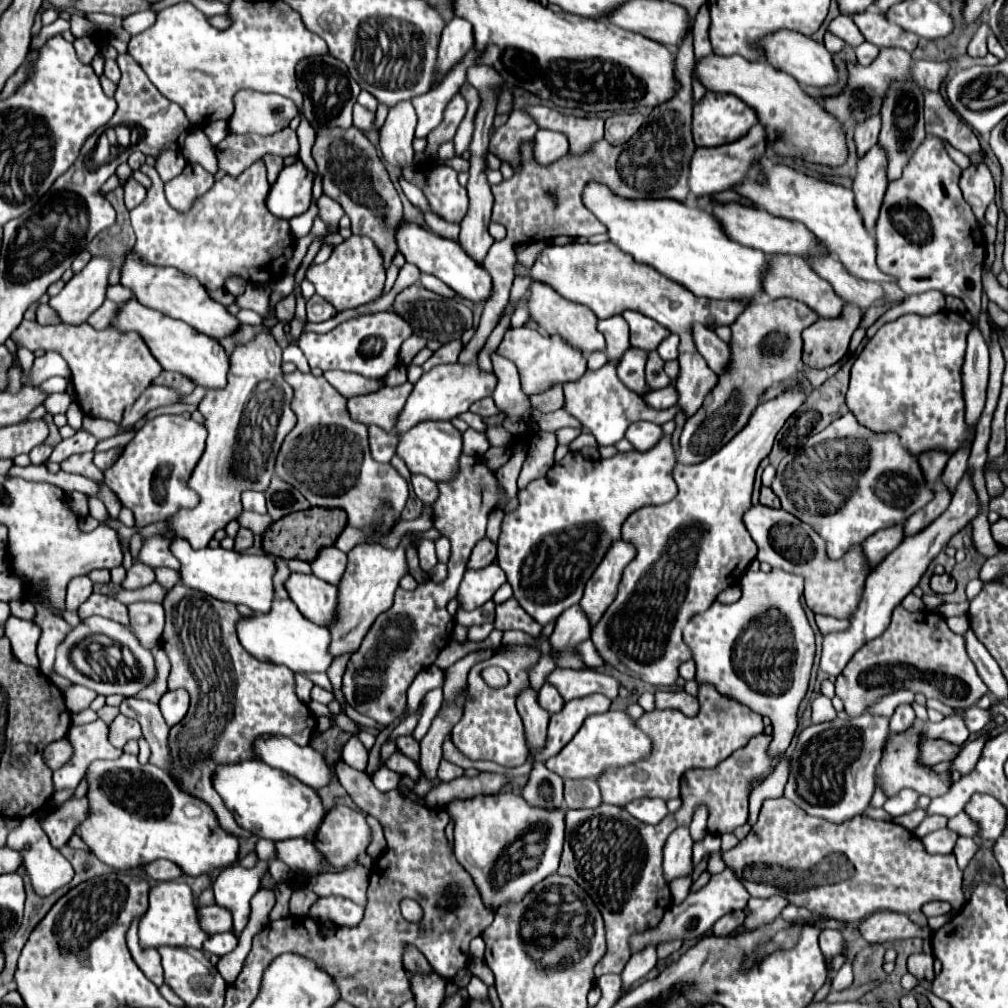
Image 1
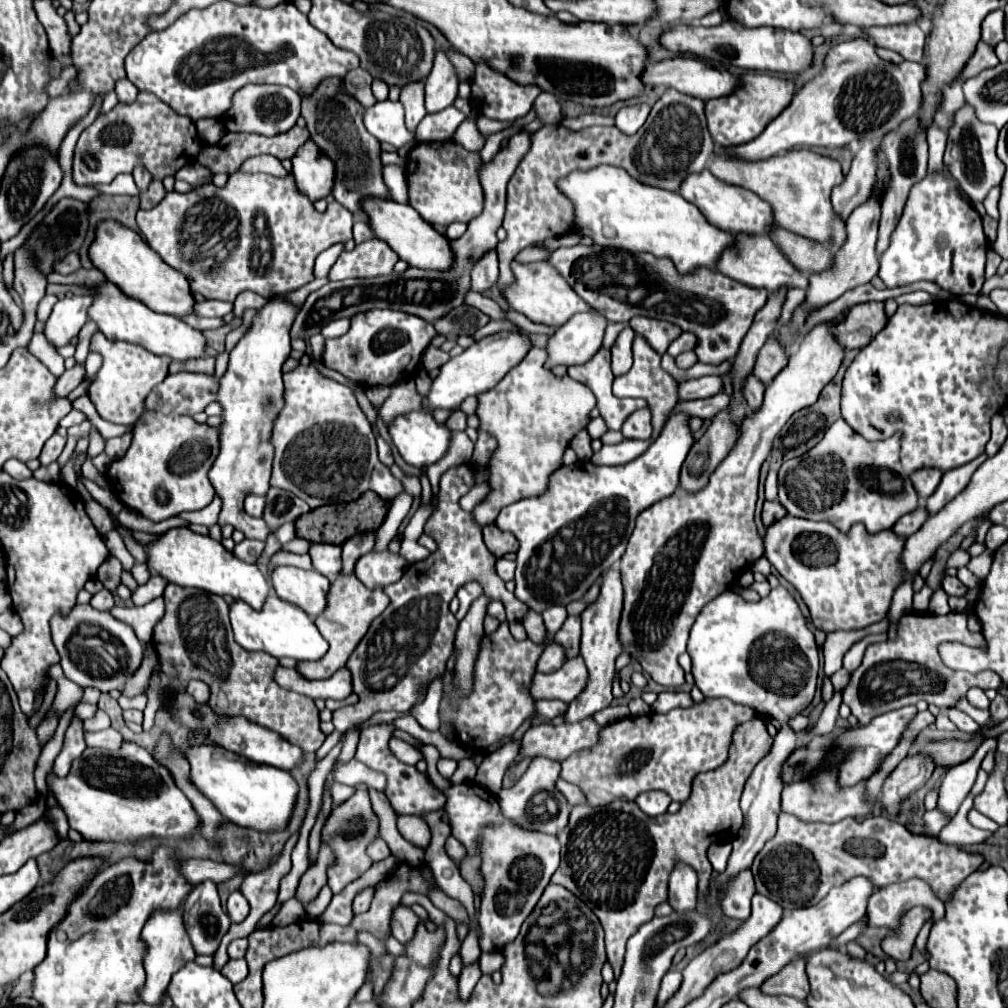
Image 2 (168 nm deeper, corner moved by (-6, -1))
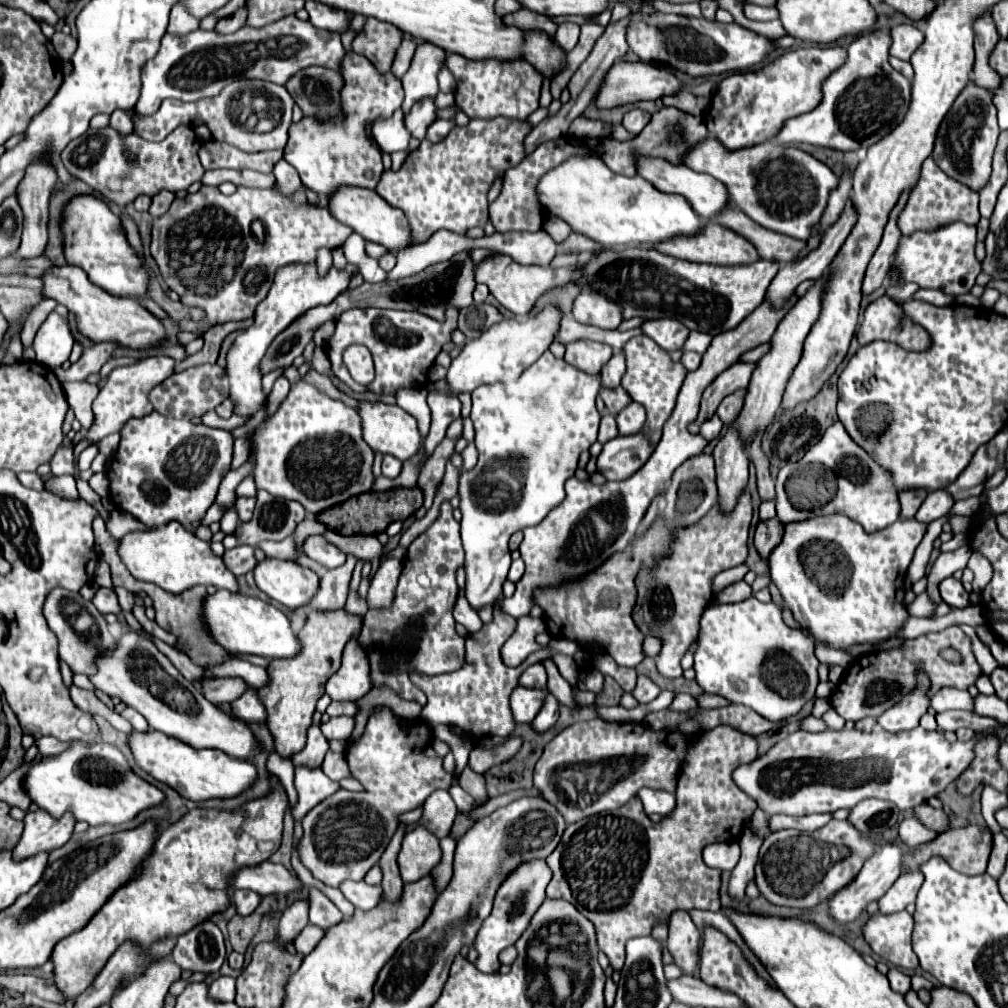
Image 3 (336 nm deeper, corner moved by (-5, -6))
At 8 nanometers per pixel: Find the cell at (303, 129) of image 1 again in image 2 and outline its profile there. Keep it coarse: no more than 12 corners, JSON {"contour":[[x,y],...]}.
{"contour":[[291,1],[213,3],[147,35],[127,79],[193,121],[247,83],[309,95],[359,57]]}

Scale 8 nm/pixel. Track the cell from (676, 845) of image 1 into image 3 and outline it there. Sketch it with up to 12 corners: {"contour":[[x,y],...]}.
{"contour":[[674,910],[666,946],[676,966],[692,974],[700,932],[686,910]]}

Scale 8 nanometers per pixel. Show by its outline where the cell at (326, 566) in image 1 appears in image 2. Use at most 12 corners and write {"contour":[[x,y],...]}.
{"contour":[[313,543],[313,569],[327,579],[341,571],[341,547]]}

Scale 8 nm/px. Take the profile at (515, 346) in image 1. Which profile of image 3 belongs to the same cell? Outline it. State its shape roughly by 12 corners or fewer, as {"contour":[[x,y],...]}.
{"contour":[[604,296],[574,302],[572,316],[580,324],[616,330],[622,310]]}

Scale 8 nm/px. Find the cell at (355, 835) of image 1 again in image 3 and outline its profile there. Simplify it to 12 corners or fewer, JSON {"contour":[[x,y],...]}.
{"contour":[[306,898],[284,910],[278,926],[280,944],[292,942],[308,924]]}

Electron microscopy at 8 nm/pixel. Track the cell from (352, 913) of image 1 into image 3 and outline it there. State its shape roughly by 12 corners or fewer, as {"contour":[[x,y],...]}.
{"contour":[[346,880],[340,890],[362,912],[382,900],[382,886]]}

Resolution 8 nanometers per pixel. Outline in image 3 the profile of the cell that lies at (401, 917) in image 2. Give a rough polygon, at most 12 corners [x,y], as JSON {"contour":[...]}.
{"contour":[[396,830],[380,864],[386,902],[400,902],[404,882],[400,880],[396,856],[404,838]]}

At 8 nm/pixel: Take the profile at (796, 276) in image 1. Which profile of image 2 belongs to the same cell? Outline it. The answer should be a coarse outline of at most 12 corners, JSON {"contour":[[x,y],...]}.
{"contour":[[735,235],[719,271],[751,287],[807,289],[767,235]]}

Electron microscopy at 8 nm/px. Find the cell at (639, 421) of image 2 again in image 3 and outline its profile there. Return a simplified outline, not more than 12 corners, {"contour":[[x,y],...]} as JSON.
{"contour":[[632,402],[616,416],[622,436],[642,430],[646,412]]}

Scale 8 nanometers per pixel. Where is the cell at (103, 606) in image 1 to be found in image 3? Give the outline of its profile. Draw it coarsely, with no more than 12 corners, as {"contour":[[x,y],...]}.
{"contour":[[98,588],[92,604],[102,614],[120,614],[116,592]]}

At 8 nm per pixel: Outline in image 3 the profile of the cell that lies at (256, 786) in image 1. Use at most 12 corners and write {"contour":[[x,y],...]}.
{"contour":[[132,732],[136,762],[192,802],[234,798],[256,766],[160,732]]}

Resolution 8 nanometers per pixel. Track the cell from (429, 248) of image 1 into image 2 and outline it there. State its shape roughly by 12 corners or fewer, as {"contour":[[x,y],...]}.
{"contour":[[363,199],[377,239],[419,269],[445,271],[449,241],[393,199]]}

